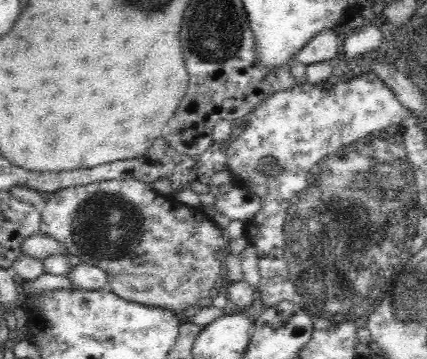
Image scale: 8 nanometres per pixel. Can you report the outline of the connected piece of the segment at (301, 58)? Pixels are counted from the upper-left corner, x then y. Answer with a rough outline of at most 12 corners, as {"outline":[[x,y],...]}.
{"outline":[[320,32],[297,52],[295,61],[312,65],[339,59],[340,41]]}

